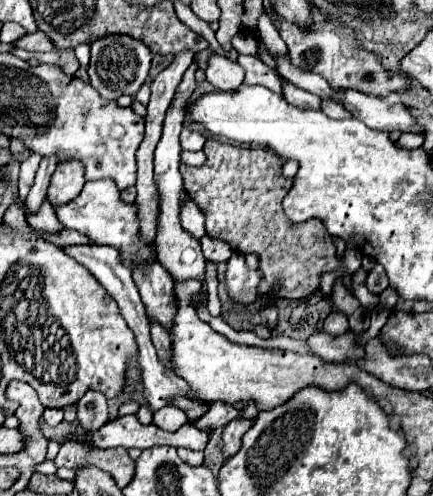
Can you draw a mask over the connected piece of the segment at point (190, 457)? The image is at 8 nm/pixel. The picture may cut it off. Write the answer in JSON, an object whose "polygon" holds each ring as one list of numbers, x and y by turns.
{"polygon":[[183,447,177,448,179,458,183,458,191,466,201,466,203,464,203,452,193,452]]}

